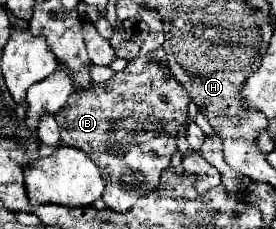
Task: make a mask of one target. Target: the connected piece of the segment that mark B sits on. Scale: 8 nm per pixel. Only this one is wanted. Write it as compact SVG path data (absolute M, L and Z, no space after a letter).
M161 48L157 54L145 54L141 52L135 60L131 60L125 70L117 72L109 82L95 84L89 90L79 90L75 92L67 106L63 106L57 114L55 120L61 130L61 144L73 146L73 148L83 148L89 158L99 166L103 180L107 184L107 190L103 192L103 200L107 208L115 212L127 212L135 204L135 192L147 192L153 190L159 184L161 172L169 166L171 156L177 148L173 134L175 128L179 128L185 118L187 118L187 106L189 106L189 94L183 88L181 82L173 78L169 72L169 62L167 54Z

